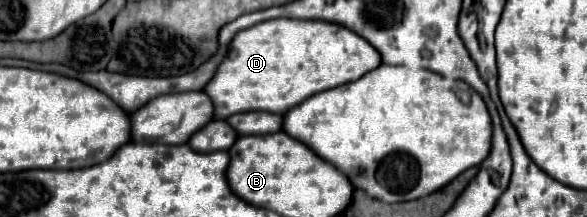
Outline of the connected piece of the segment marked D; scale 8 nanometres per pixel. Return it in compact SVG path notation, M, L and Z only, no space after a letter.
M265 20L239 30L203 92L213 102L213 118L263 110L285 114L305 98L359 80L381 64L379 52L345 26L321 20Z

